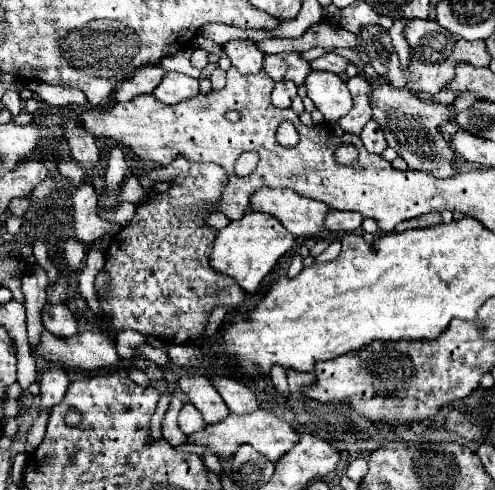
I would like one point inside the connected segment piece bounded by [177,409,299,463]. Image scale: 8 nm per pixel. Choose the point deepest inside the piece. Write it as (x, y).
(272, 437)

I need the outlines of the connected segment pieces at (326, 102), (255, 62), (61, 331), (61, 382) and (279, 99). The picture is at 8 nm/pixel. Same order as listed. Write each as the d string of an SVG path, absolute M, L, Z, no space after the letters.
M311 71L305 81L307 97L315 103L315 107L323 113L325 121L335 123L343 115L347 115L353 107L353 97L345 85L345 81L339 79L339 75L323 73L323 71Z
M251 39L227 41L227 43L221 45L221 49L231 59L231 65L237 67L239 73L243 73L243 75L259 73L263 69L263 57L265 57L265 53Z
M59 303L59 305L45 305L41 311L41 321L43 327L59 337L71 337L77 333L77 319L71 313L71 309L67 309L67 305Z
M51 367L41 375L39 387L41 387L41 409L49 409L63 401L67 385L69 385L69 373L65 367Z
M283 81L283 85L275 85L273 95L271 95L271 103L279 109L291 107L291 101L295 95L297 95L297 87L291 85L291 81Z

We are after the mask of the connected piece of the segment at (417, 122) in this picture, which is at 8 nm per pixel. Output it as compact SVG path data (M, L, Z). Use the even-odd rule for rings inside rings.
M391 85L373 87L373 119L385 129L385 139L389 147L397 151L399 157L409 161L409 169L425 171L433 177L453 177L457 153L439 133L439 127L449 121L449 111L441 103L419 99L415 93L407 93L405 89L391 89Z

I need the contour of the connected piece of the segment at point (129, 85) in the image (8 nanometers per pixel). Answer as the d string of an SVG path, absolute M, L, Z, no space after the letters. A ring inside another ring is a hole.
M147 65L143 69L137 69L129 79L125 79L117 89L115 89L115 101L125 103L131 101L137 95L145 95L145 93L153 93L155 85L159 85L161 77L163 77L165 69L161 69L159 65Z

